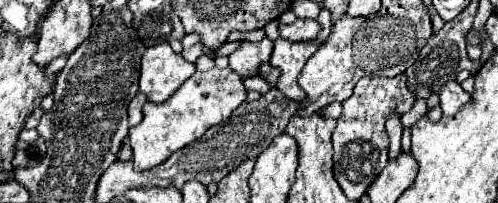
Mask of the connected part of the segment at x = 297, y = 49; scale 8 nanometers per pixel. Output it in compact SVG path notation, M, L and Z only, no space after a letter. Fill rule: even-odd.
M283 38L275 40L275 48L271 54L271 66L281 70L277 88L293 100L303 100L303 90L297 84L297 76L301 74L307 58L315 54L319 48L319 40L309 40L309 42L287 42Z

